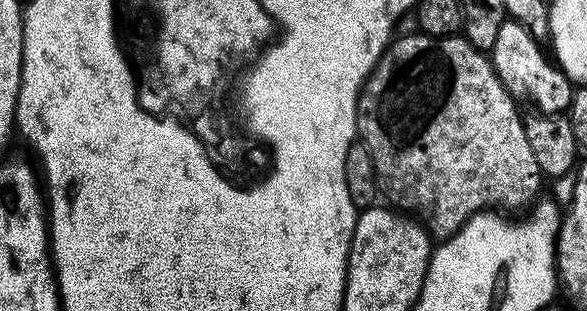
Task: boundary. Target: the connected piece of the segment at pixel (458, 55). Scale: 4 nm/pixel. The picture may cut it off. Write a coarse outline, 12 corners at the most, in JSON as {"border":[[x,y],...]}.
{"border":[[394,38],[357,98],[380,190],[444,241],[543,174],[492,58]]}

